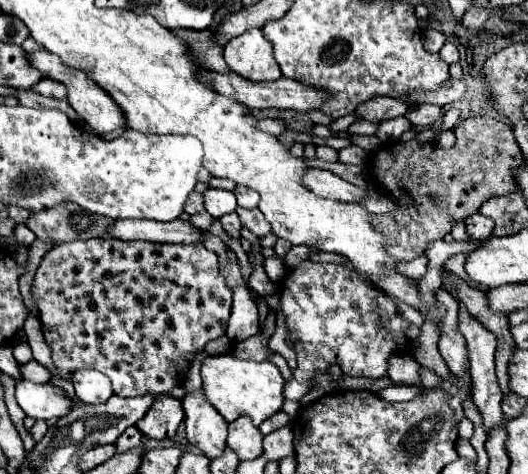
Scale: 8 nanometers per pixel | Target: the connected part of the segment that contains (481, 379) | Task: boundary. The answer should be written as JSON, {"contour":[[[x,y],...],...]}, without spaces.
{"contour":[[[459,302],[459,316],[461,316],[461,332],[465,332],[465,340],[469,340],[469,360],[471,360],[471,376],[473,376],[473,390],[471,390],[471,396],[477,404],[477,408],[481,410],[483,414],[483,424],[485,424],[485,430],[489,432],[489,428],[493,424],[499,424],[501,418],[503,418],[503,412],[501,412],[501,392],[497,388],[497,376],[495,376],[495,360],[493,360],[493,354],[495,354],[495,348],[497,348],[497,338],[485,330],[485,326],[467,312],[465,304]]]}

